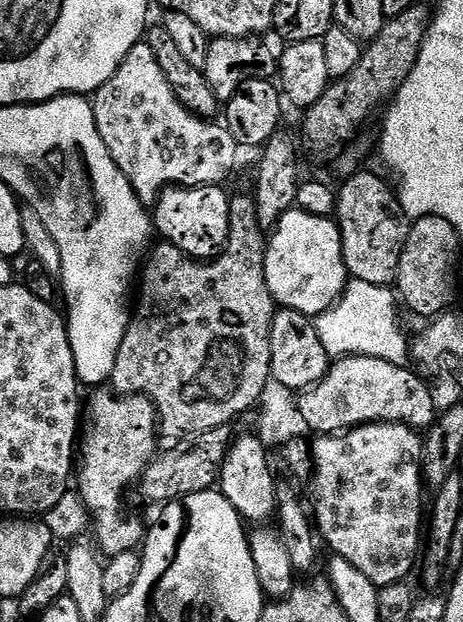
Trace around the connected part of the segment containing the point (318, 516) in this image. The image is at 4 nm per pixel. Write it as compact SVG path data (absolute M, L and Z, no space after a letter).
M361 424L357 428L350 428L340 434L321 434L312 441L311 455L313 458L313 477L311 484L317 487L317 512L315 508L315 528L320 539L329 543L330 553L333 556L342 556L355 570L367 574L371 582L378 588L391 586L395 582L405 580L408 572L412 570L413 563L418 563L419 553L423 548L423 517L427 512L427 489L421 481L421 446L423 436L418 429L407 424Z

